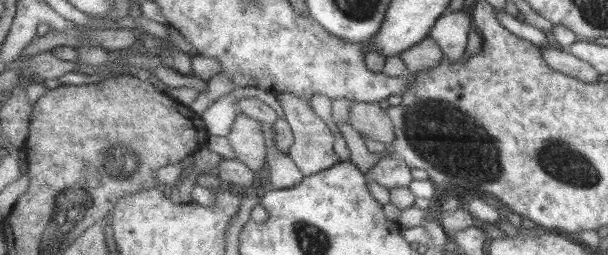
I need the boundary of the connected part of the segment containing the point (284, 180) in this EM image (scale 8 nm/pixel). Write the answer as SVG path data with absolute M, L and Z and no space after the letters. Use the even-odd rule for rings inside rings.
M267 123L259 124L261 124L261 132L265 135L265 160L270 171L269 188L284 189L299 184L304 177L302 172L297 169L288 155L277 150L271 126Z

